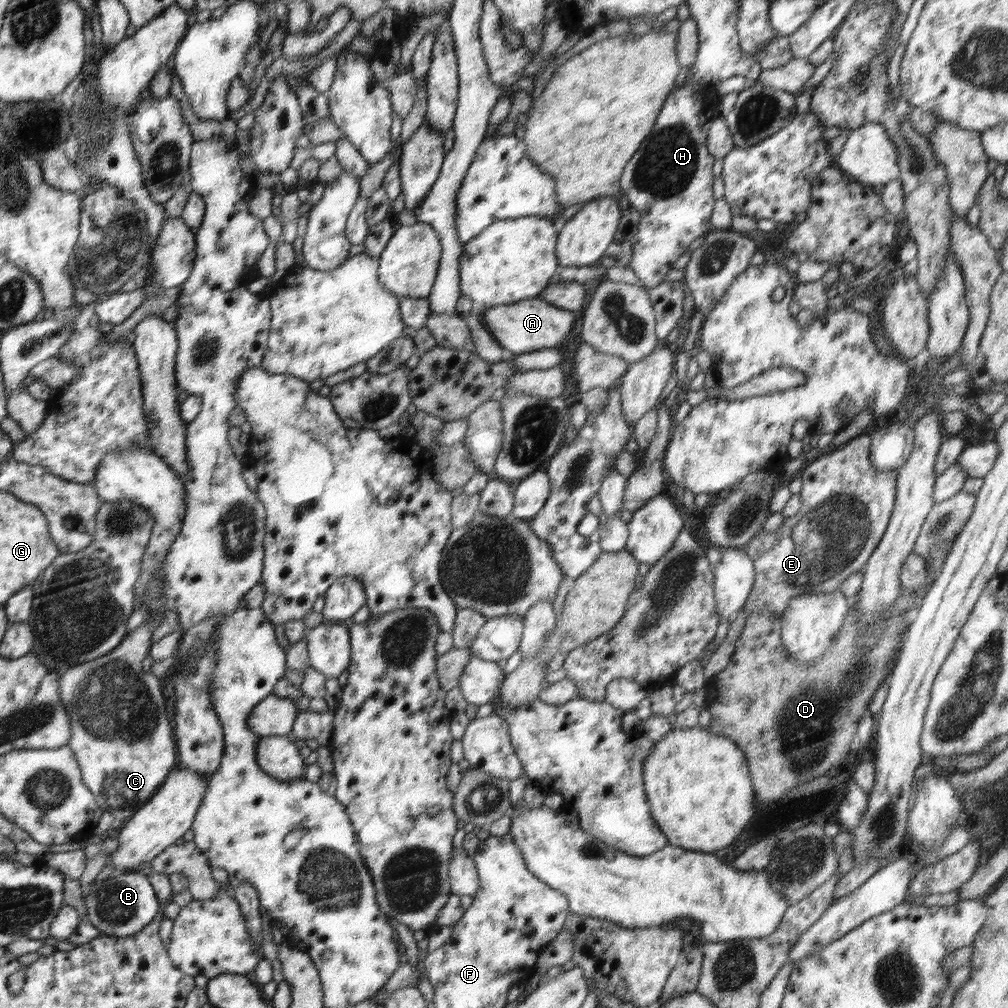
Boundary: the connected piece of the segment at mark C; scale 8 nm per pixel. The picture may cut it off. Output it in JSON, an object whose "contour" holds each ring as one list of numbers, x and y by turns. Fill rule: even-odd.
{"contour":[[142,624,129,632,115,651,88,664,60,672,58,694,71,718,72,736,67,745,72,749,76,760,79,760,79,768,83,769,84,784,95,793,100,808,106,812,136,812,159,790,167,780,168,772,176,764,176,744,172,740,172,728,168,722,160,682,152,673,142,670,142,660,150,650,150,638,151,625]]}

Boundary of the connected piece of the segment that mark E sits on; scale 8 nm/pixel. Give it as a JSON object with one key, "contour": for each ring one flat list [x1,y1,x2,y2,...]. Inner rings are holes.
{"contour":[[862,433,862,436,856,437,837,448,816,453,812,456,810,462,803,466,802,474,800,474,802,488,799,492,801,507,798,509,798,512,784,519,784,522,780,525,779,531,771,533,770,531,760,530,747,546,742,548,753,560,755,570,753,587,748,595,747,603,745,604,746,615,749,616,750,613,759,606,769,606,769,610,775,612,776,616,780,619,783,612,786,612,789,607,789,600,792,600,795,596,804,596,805,592,836,592,840,590,842,582,844,582,850,574,863,570,867,560,870,558,872,552,874,552,876,545,880,542,884,531,887,529,897,495,897,471,880,472,873,468,870,458,870,440,871,436,869,434]]}

